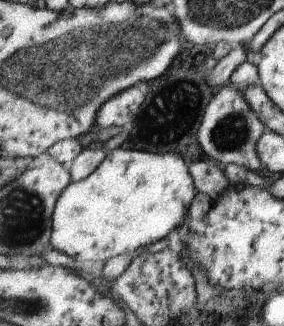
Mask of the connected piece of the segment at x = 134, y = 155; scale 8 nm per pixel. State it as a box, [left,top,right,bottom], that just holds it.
[51,137,197,261]

